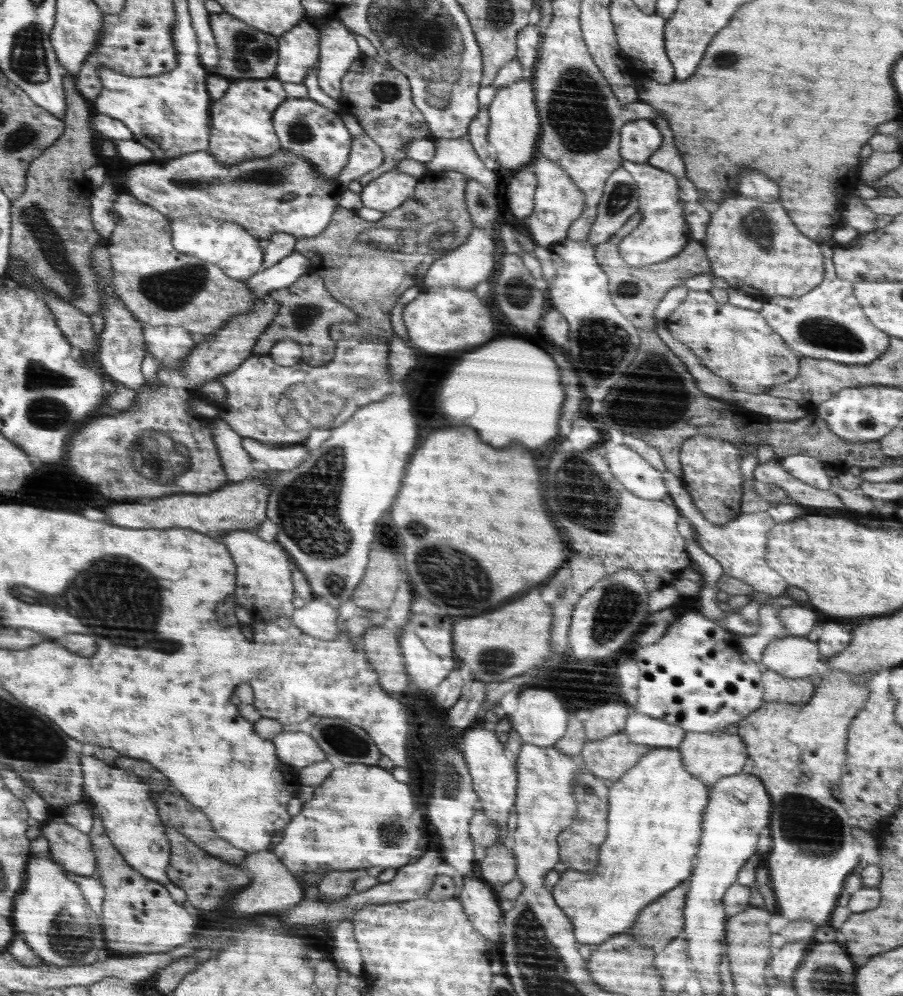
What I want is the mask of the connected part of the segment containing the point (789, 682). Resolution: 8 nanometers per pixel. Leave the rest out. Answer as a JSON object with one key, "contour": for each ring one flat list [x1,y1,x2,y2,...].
{"contour":[[765,670,761,674,764,687,764,703,806,704,814,694,815,686,810,679,784,678,776,671]]}

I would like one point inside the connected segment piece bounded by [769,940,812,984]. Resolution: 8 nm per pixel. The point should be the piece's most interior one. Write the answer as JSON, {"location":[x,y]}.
{"location":[785,961]}

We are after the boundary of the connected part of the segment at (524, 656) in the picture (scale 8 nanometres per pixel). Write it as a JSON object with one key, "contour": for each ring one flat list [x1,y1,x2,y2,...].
{"contour":[[530,590,522,598,494,612,460,620,454,624,454,656,451,663,470,666,470,674,474,676,472,681,483,682,485,686,538,670,549,662,548,658,553,658,550,646,552,618,552,610,546,602,542,602,540,592]]}

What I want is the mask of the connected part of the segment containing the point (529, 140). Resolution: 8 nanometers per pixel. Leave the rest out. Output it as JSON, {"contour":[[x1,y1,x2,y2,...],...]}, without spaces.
{"contour":[[524,77,510,86,500,88,495,92,487,111,489,114,487,139,501,168,516,172,528,163,534,163,537,157,537,142,541,134,541,120,535,105,533,81,529,77]]}

